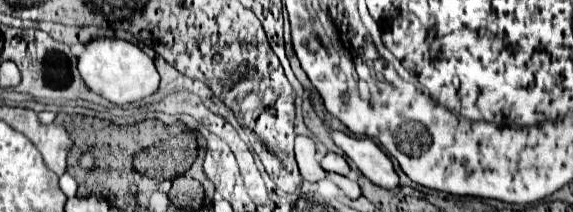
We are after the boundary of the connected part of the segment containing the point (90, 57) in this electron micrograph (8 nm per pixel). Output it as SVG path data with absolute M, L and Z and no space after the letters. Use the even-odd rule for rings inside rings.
M96 39L86 45L86 51L78 59L78 71L86 85L116 105L136 103L158 91L160 77L154 61L136 45L122 39Z

